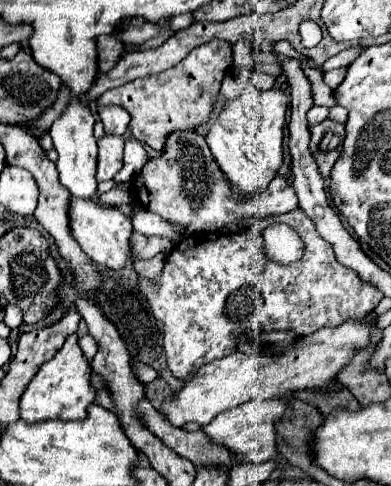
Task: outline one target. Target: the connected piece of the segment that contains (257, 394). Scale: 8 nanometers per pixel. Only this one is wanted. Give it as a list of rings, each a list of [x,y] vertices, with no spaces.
[[[363,318],[347,320],[337,328],[321,328],[311,336],[303,336],[289,352],[283,352],[281,356],[249,356],[241,352],[229,354],[191,372],[189,380],[183,382],[183,388],[179,392],[173,392],[171,398],[163,400],[161,412],[177,428],[181,428],[187,422],[197,422],[205,426],[219,412],[231,410],[243,402],[283,398],[293,390],[325,386],[331,380],[335,380],[337,372],[345,364],[349,364],[355,352],[369,344],[371,326],[373,322],[365,322]]]

